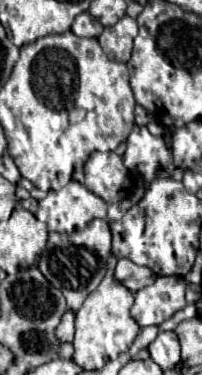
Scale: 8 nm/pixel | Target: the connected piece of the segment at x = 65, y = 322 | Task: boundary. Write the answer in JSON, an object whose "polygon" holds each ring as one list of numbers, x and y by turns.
{"polygon":[[67,311,65,313,65,317,61,319,61,325,57,327,57,337,59,337,59,341,61,343,67,343,67,341,73,341,73,319,75,319,75,315,71,313,71,311]]}

